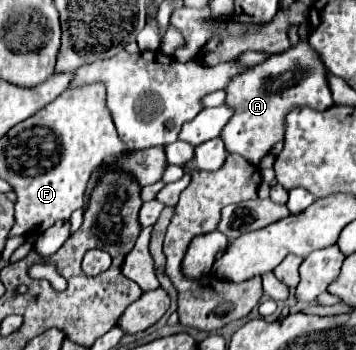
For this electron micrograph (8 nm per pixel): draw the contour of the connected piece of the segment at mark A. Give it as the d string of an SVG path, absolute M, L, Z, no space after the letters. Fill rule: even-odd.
M301 37L301 41L295 47L287 49L285 53L271 55L265 63L247 69L243 75L237 75L231 81L231 85L225 87L225 91L227 91L227 103L235 107L235 115L231 117L227 127L223 129L221 139L225 141L225 147L229 153L237 153L241 157L247 157L253 165L259 165L261 157L267 155L269 149L277 141L283 141L283 119L293 107L311 107L311 109L323 111L333 105L331 89L327 83L327 67L323 65L323 61L315 53L315 49L309 47L307 37Z

